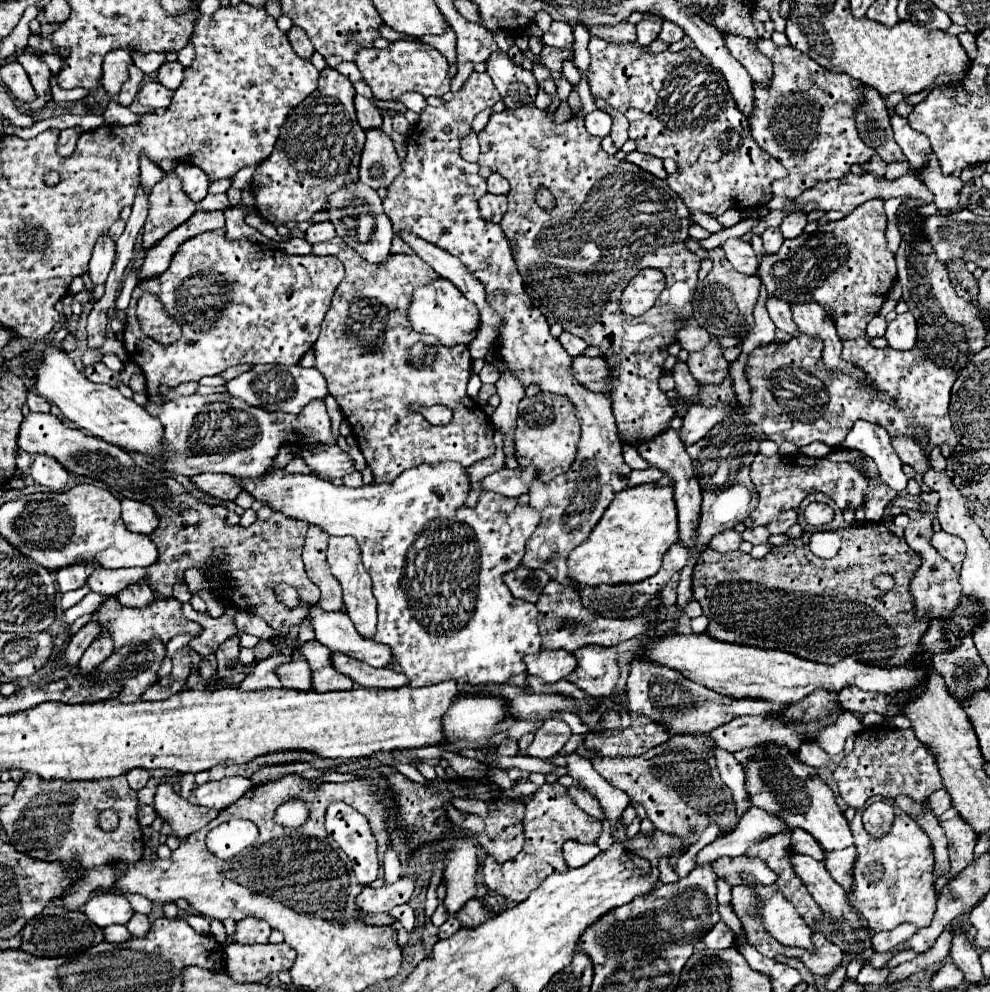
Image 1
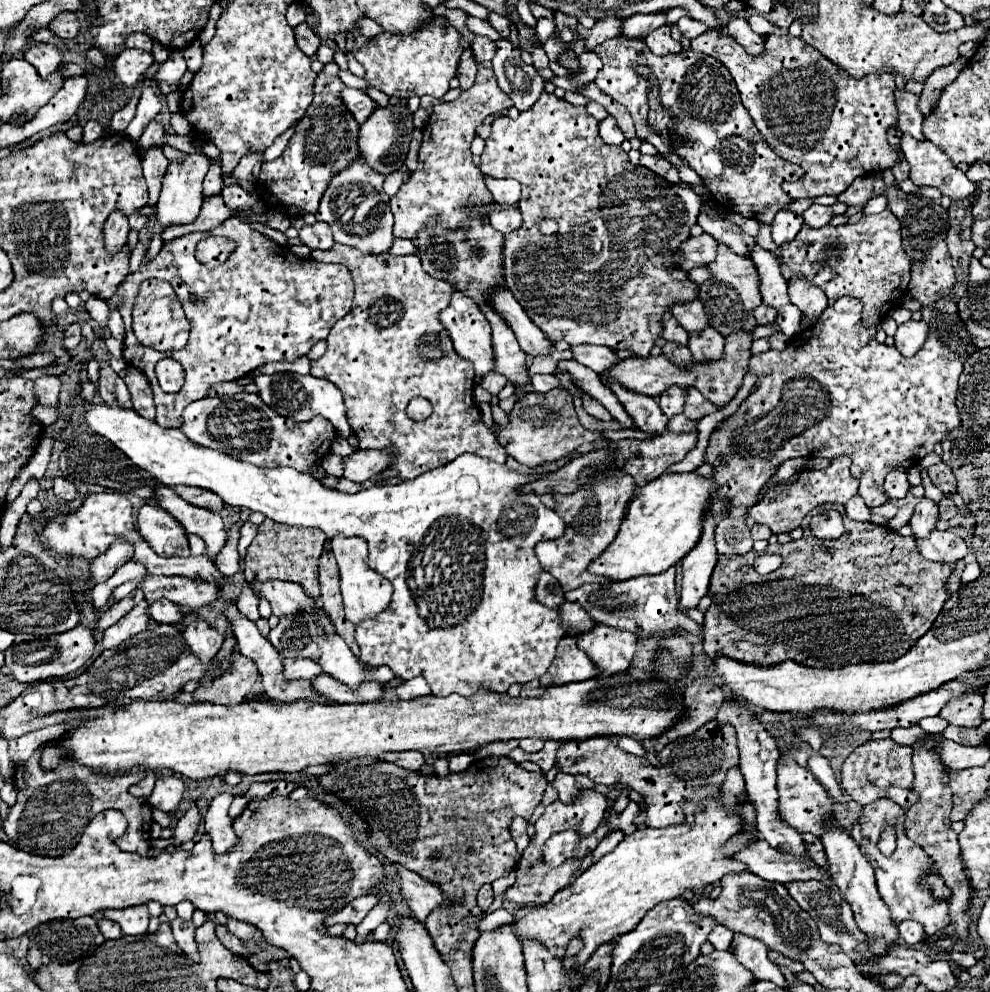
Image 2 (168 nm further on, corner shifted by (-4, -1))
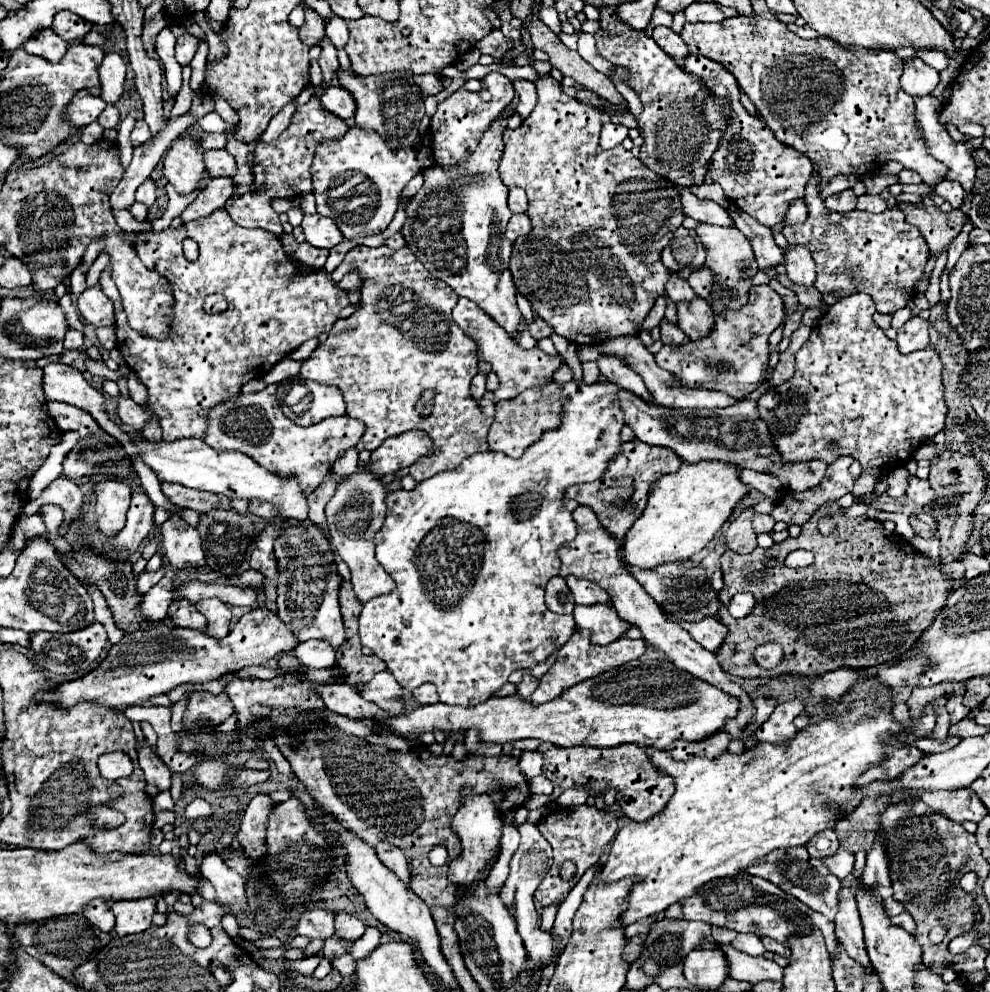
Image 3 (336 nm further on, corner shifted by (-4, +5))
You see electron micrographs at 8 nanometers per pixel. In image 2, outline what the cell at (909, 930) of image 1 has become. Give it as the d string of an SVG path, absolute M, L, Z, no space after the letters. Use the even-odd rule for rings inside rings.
M906 920L906 922L898 924L898 932L900 932L902 942L904 942L904 944L908 944L908 946L922 944L922 942L926 940L924 928L922 928L918 922L912 922L912 920Z

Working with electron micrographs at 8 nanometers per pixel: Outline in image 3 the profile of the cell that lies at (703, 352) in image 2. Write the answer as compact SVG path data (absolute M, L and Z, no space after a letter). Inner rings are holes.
M704 298L678 302L678 326L692 340L704 338L712 328L712 308Z

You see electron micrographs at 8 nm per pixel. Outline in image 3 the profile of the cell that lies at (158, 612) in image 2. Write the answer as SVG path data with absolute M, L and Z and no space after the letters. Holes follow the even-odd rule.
M174 600L172 608L168 610L168 618L174 622L174 626L180 626L180 628L206 632L206 626L208 626L208 620L188 600Z

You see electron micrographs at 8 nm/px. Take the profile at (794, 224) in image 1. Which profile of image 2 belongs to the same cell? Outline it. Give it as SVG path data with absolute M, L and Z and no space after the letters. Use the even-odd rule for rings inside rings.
M812 204L804 214L804 224L810 226L810 228L820 228L820 226L826 226L832 218L832 208L830 206L818 206L818 204Z

